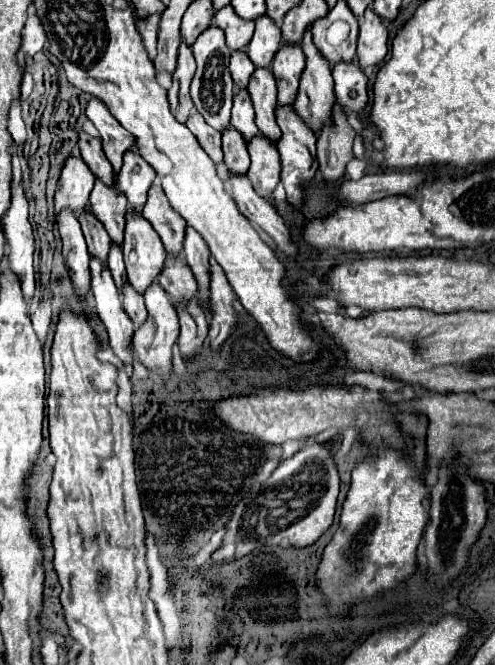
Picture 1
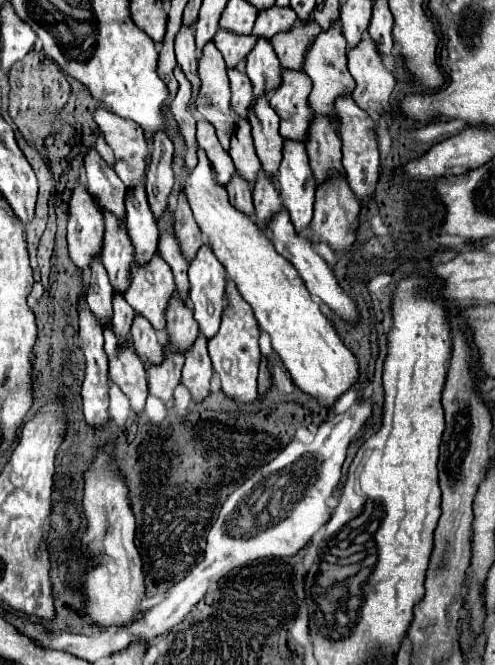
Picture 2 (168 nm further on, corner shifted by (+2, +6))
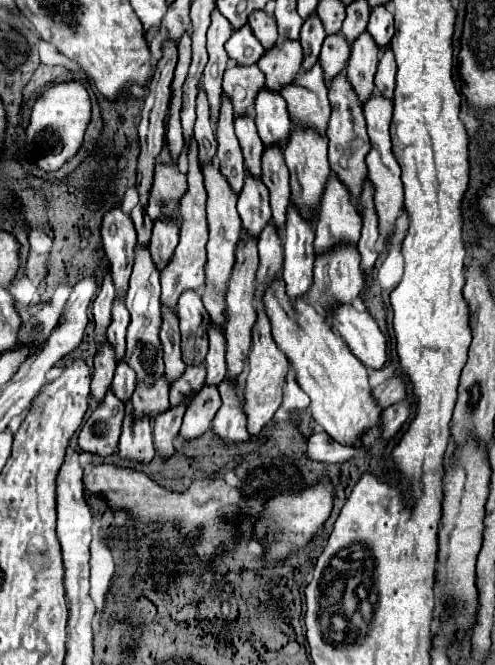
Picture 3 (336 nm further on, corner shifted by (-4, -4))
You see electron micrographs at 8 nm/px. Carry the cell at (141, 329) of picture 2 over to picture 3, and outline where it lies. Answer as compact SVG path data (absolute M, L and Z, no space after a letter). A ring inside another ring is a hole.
M158 378L154 386L136 386L132 394L132 418L138 420L142 416L148 416L154 420L158 414L168 410L168 382L166 378Z

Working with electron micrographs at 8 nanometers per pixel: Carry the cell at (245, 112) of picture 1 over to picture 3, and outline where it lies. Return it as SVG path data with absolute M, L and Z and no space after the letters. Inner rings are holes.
M246 176L236 208L238 216L242 218L242 230L252 238L260 238L260 232L270 222L270 204L266 186L260 180L254 182L254 178Z

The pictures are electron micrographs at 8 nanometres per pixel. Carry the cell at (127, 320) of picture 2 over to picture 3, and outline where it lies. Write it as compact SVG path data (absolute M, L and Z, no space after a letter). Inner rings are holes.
M118 362L114 382L112 382L112 392L120 402L128 402L132 392L134 392L134 370L126 366L126 362Z

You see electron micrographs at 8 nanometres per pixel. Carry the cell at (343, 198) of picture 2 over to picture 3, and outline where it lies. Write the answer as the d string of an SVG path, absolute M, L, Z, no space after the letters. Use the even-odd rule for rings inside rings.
M338 246L330 254L316 256L314 264L314 284L308 292L308 302L314 306L320 314L328 316L330 306L342 306L342 304L354 304L362 288L362 270L360 270L360 258L358 250L354 246Z

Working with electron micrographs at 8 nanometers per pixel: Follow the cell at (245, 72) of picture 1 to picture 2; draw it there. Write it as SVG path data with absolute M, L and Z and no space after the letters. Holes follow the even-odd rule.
M228 68L230 88L232 88L232 108L248 118L250 106L252 106L252 82L248 80L246 72L240 68Z

